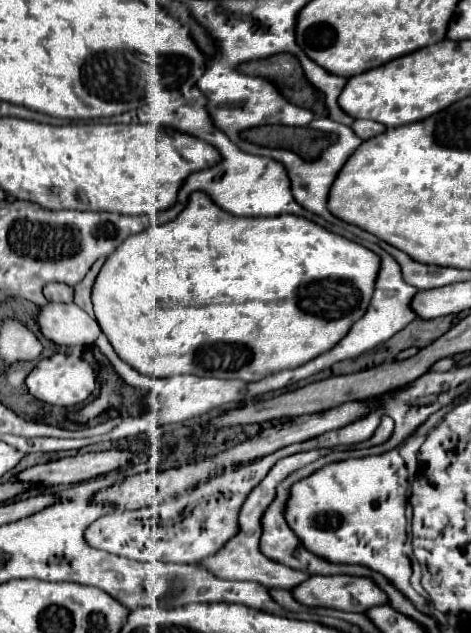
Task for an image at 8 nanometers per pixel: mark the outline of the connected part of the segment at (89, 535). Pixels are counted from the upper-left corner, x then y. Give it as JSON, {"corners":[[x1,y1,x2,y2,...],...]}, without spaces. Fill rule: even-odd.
{"corners":[[131,512,105,514,87,526,83,536,97,550,131,558]]}

